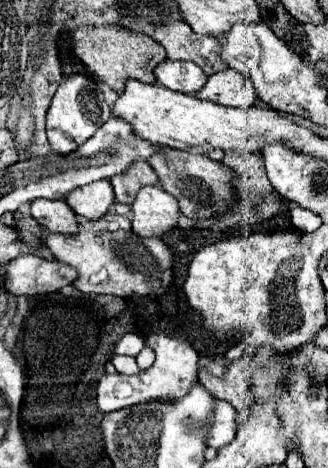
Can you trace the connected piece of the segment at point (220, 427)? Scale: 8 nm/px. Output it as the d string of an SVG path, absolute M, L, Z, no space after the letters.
M215 402L215 416L207 434L207 444L211 444L213 448L223 448L231 444L231 440L237 434L235 418L237 418L237 412L231 404Z

